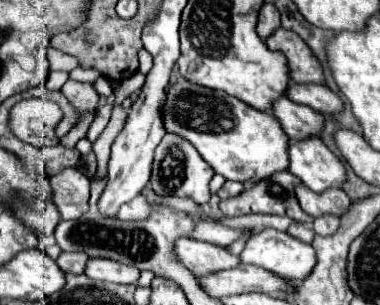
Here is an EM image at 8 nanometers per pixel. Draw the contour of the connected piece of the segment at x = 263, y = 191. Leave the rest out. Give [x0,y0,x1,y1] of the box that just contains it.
[220,171,314,225]

